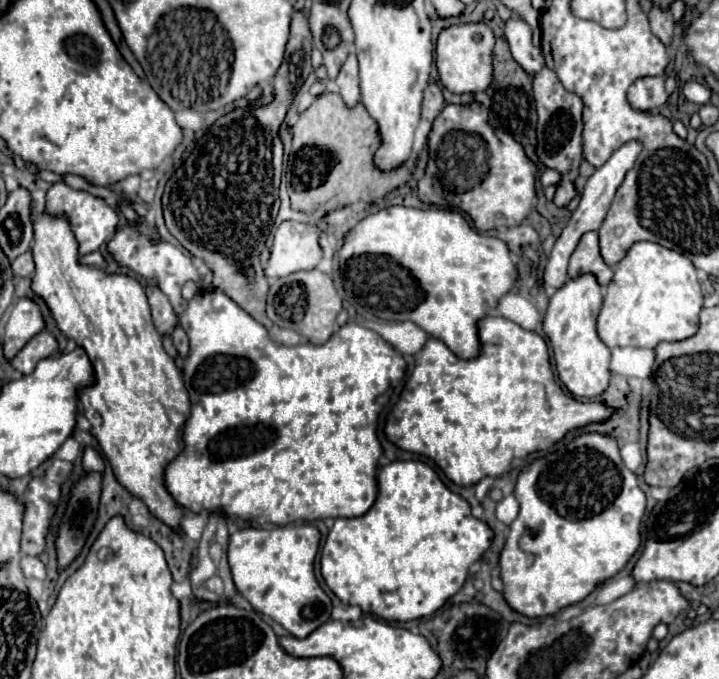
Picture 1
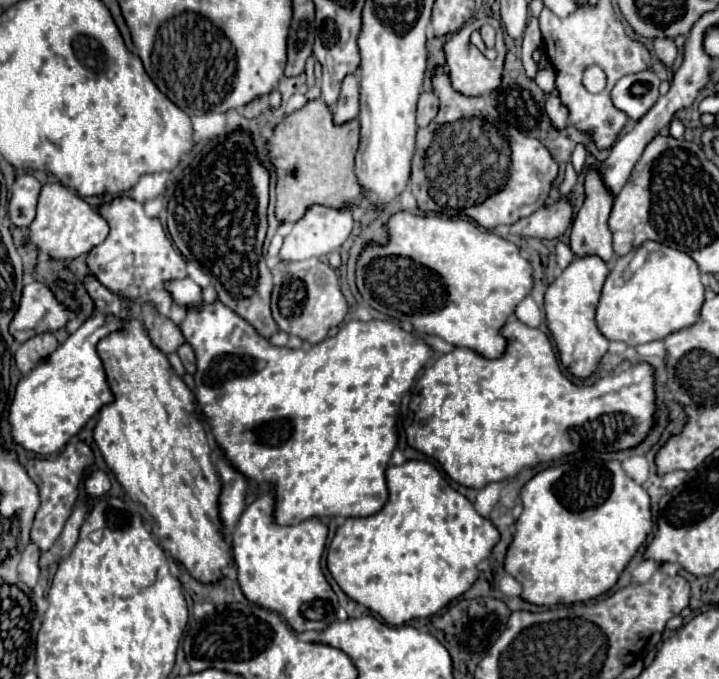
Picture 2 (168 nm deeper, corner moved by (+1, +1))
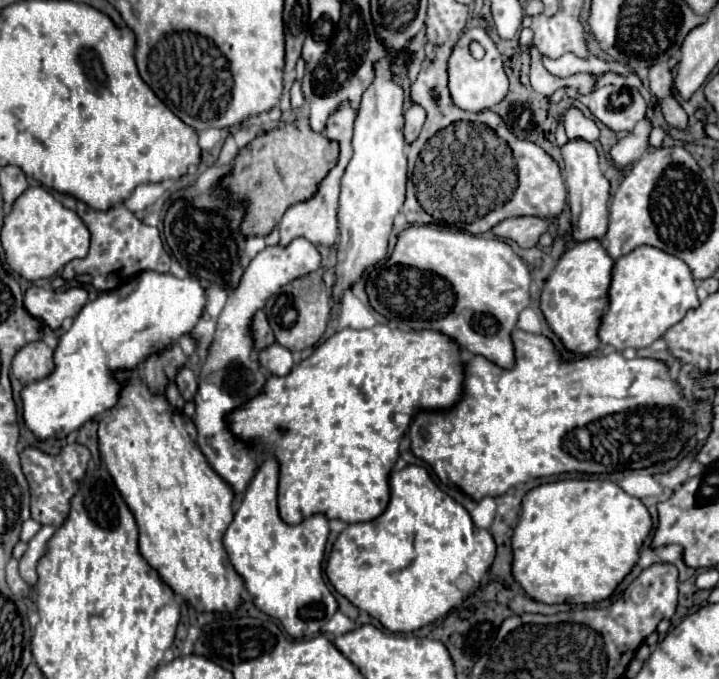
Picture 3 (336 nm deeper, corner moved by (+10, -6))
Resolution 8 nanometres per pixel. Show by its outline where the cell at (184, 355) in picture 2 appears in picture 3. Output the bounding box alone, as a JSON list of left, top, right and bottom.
[176,367,198,401]

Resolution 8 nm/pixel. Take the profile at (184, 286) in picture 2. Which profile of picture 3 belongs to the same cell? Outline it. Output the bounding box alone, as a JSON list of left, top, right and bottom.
[22,271,206,439]

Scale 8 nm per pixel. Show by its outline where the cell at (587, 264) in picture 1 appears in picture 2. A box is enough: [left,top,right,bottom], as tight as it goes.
[571,166,613,262]

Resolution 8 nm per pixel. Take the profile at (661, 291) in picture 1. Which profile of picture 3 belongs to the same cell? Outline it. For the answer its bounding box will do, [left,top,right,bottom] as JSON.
[600,245,700,349]

